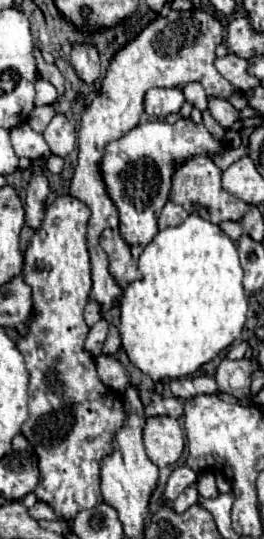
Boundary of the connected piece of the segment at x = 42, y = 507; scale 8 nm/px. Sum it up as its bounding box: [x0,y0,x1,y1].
[30,502,56,520]

